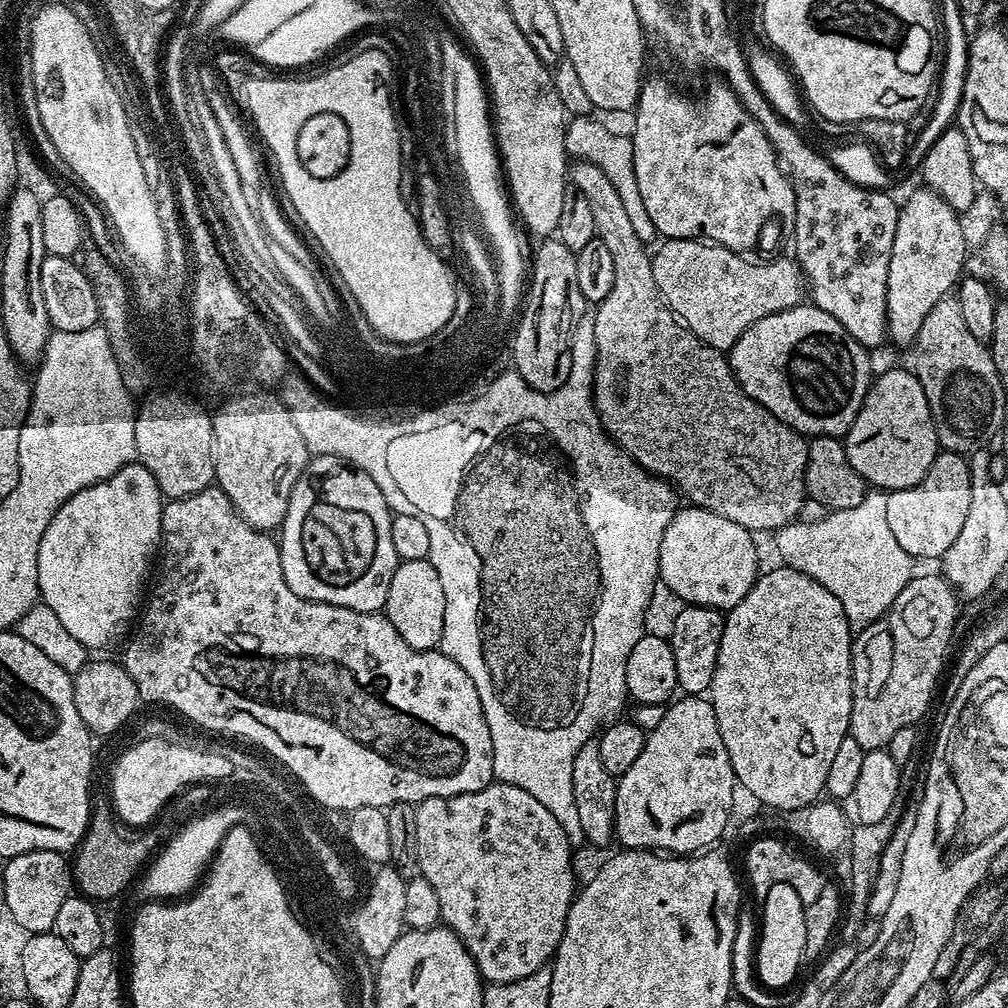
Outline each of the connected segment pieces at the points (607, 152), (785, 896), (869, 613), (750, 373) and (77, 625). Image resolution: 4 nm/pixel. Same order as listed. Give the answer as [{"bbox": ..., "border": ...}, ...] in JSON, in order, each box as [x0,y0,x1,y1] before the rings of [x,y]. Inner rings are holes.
[{"bbox":[564,115,658,242],"border":[[[595,115],[572,116],[564,126],[564,145],[568,151],[569,157],[573,161],[589,160],[594,166],[598,166],[598,170],[602,170],[602,174],[606,174],[606,178],[610,178],[614,190],[618,190],[618,198],[622,198],[622,207],[626,210],[630,222],[634,225],[634,231],[638,234],[638,238],[645,242],[651,242],[657,239],[658,233],[654,222],[650,222],[650,214],[646,214],[646,205],[642,202],[642,194],[638,191],[638,178],[634,178],[634,146],[632,145],[631,135],[624,134],[619,136],[616,132],[611,132],[606,125],[600,120],[595,120]]]},{"bbox":[754,882,806,990],"border":[[[778,882],[766,890],[762,897],[764,909],[758,912],[758,943],[754,957],[754,972],[759,983],[768,990],[784,990],[805,963],[804,947],[806,946],[806,905],[798,898],[798,890],[794,886],[786,886],[786,882]]]},{"bbox":[773,488,914,630],"border":[[[872,488],[865,491],[862,502],[858,506],[852,506],[847,510],[829,511],[824,518],[812,522],[803,520],[792,521],[791,524],[782,527],[774,534],[773,540],[779,560],[785,567],[798,570],[826,586],[838,602],[842,602],[842,610],[846,610],[848,625],[853,630],[859,630],[870,626],[878,618],[886,614],[888,607],[902,594],[902,590],[912,580],[914,575],[914,558],[898,546],[898,542],[886,522],[886,498],[888,492],[883,489]]]},{"bbox":[727,302,874,438],"border":[[[801,302],[778,314],[758,318],[758,322],[747,328],[727,353],[728,364],[732,367],[738,386],[742,386],[742,390],[750,394],[754,402],[770,410],[774,418],[786,422],[786,426],[808,438],[847,436],[874,379],[872,360],[868,356],[871,356],[869,349],[846,334],[846,326],[842,326],[838,318],[830,318],[826,310],[811,302]]]},{"bbox":[38,462,165,650],"border":[[[133,462],[122,471],[115,472],[109,480],[74,494],[57,510],[50,526],[46,526],[46,534],[38,550],[40,600],[54,610],[62,626],[66,626],[66,631],[73,638],[78,638],[84,648],[95,650],[114,643],[124,631],[129,631],[128,623],[137,619],[136,603],[140,600],[152,555],[155,552],[157,555],[162,544],[160,531],[165,503],[154,474],[150,474],[144,464]]]}]

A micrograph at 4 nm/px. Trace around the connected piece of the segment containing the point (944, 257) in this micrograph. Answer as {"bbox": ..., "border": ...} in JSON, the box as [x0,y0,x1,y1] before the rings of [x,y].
{"bbox":[886,186,965,345],"border":[[[920,186],[917,192],[909,194],[908,201],[900,204],[886,298],[891,343],[915,345],[918,330],[922,330],[922,322],[926,322],[926,314],[959,285],[965,271],[964,228],[960,220],[961,213],[955,212],[927,186]]]}

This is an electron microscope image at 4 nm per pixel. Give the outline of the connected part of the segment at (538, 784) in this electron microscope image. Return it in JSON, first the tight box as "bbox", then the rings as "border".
{"bbox":[282,314,678,846],"border":[[[588,314],[575,321],[572,329],[572,365],[570,366],[570,374],[566,378],[566,382],[553,392],[539,392],[530,387],[527,382],[516,373],[514,370],[507,370],[495,377],[489,383],[486,391],[480,393],[482,398],[473,404],[460,404],[459,407],[442,407],[440,411],[427,411],[426,414],[419,414],[418,418],[412,423],[406,422],[400,424],[400,428],[392,428],[392,418],[388,418],[388,428],[376,428],[376,424],[360,424],[360,414],[355,411],[347,412],[344,408],[339,408],[336,404],[331,404],[331,399],[325,398],[312,384],[309,383],[303,375],[296,374],[291,378],[285,379],[282,384],[284,393],[282,399],[284,405],[292,413],[294,418],[294,426],[298,426],[298,434],[302,434],[302,442],[306,442],[309,453],[318,456],[336,456],[339,460],[343,460],[352,465],[354,468],[360,468],[366,474],[370,474],[370,478],[374,478],[374,482],[378,482],[378,490],[382,490],[382,494],[386,498],[389,508],[393,513],[401,512],[402,514],[410,514],[413,518],[418,518],[426,525],[426,530],[430,530],[430,554],[428,560],[434,566],[434,570],[438,570],[438,579],[442,582],[442,591],[446,594],[446,618],[442,626],[442,638],[440,639],[439,647],[450,658],[454,658],[454,662],[458,662],[458,666],[462,666],[462,670],[466,670],[466,674],[470,674],[471,680],[474,682],[474,690],[478,690],[478,698],[482,702],[482,710],[486,718],[486,726],[490,726],[490,742],[492,743],[492,757],[494,758],[494,766],[492,767],[493,777],[499,783],[509,784],[510,786],[518,786],[518,790],[526,790],[526,794],[532,795],[538,802],[542,802],[542,806],[546,806],[546,810],[550,810],[550,814],[554,814],[554,818],[558,818],[558,826],[562,826],[562,830],[566,830],[568,841],[574,846],[580,846],[585,843],[584,831],[582,830],[582,822],[578,818],[578,806],[574,806],[574,758],[578,758],[578,750],[582,750],[582,746],[586,746],[592,739],[607,725],[609,722],[615,721],[621,715],[620,707],[628,700],[626,686],[626,663],[630,658],[630,653],[634,650],[635,643],[639,642],[646,634],[644,628],[644,615],[648,612],[648,607],[652,604],[652,595],[658,589],[658,577],[660,574],[660,547],[662,546],[662,534],[666,530],[666,526],[670,526],[672,521],[672,513],[677,511],[678,493],[667,480],[662,480],[658,476],[652,476],[640,464],[634,463],[631,456],[626,455],[611,436],[605,434],[600,426],[600,417],[597,416],[592,398],[592,379],[596,373],[596,347],[594,346],[594,320],[595,315]]]}

